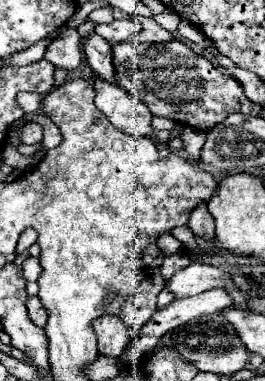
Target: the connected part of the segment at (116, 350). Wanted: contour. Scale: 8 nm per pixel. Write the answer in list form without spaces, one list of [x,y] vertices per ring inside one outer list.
[[[116,314],[94,320],[94,330],[98,336],[98,352],[110,358],[120,358],[128,348],[128,340],[132,340],[132,326]]]

